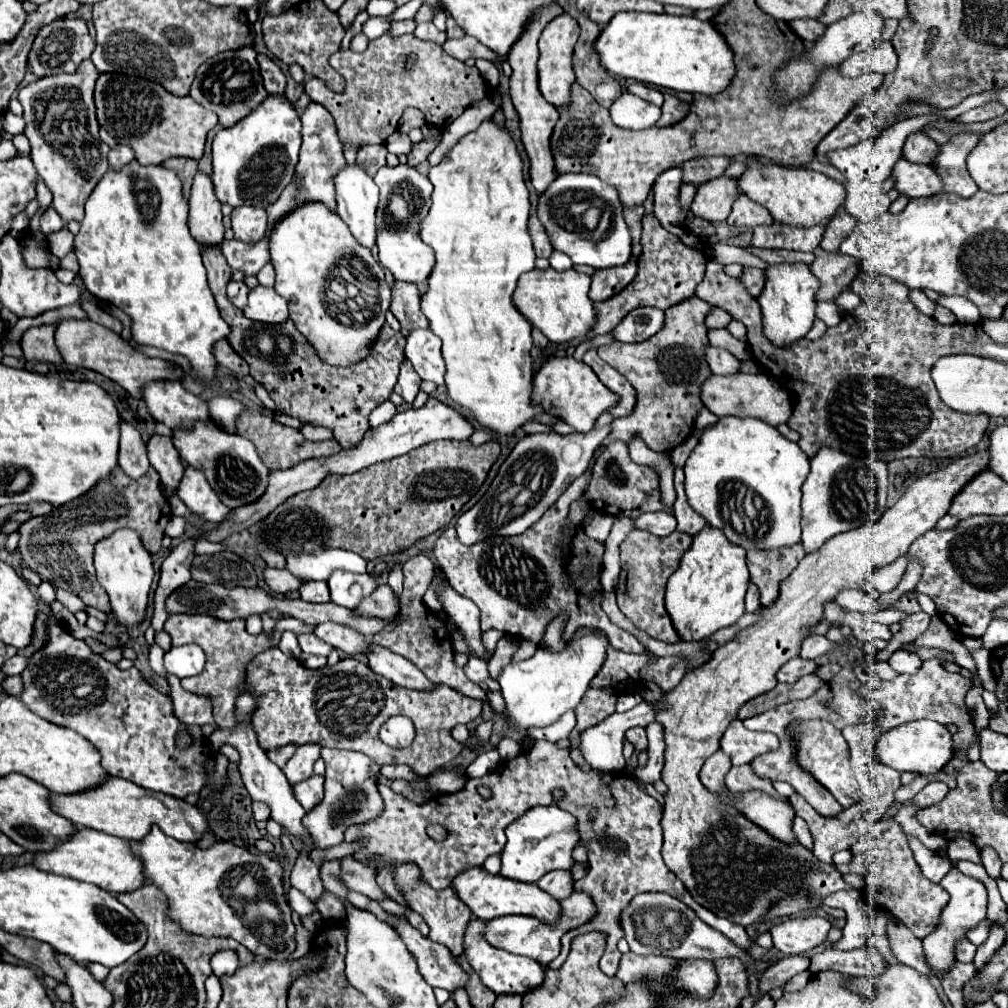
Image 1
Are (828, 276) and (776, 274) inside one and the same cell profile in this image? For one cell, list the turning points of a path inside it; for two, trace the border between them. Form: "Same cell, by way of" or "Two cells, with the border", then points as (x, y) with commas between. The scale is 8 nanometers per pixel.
Two cells, with the border (810, 266), (810, 270), (813, 272), (813, 275), (817, 276), (817, 279), (820, 283), (819, 290), (816, 294), (816, 302)

